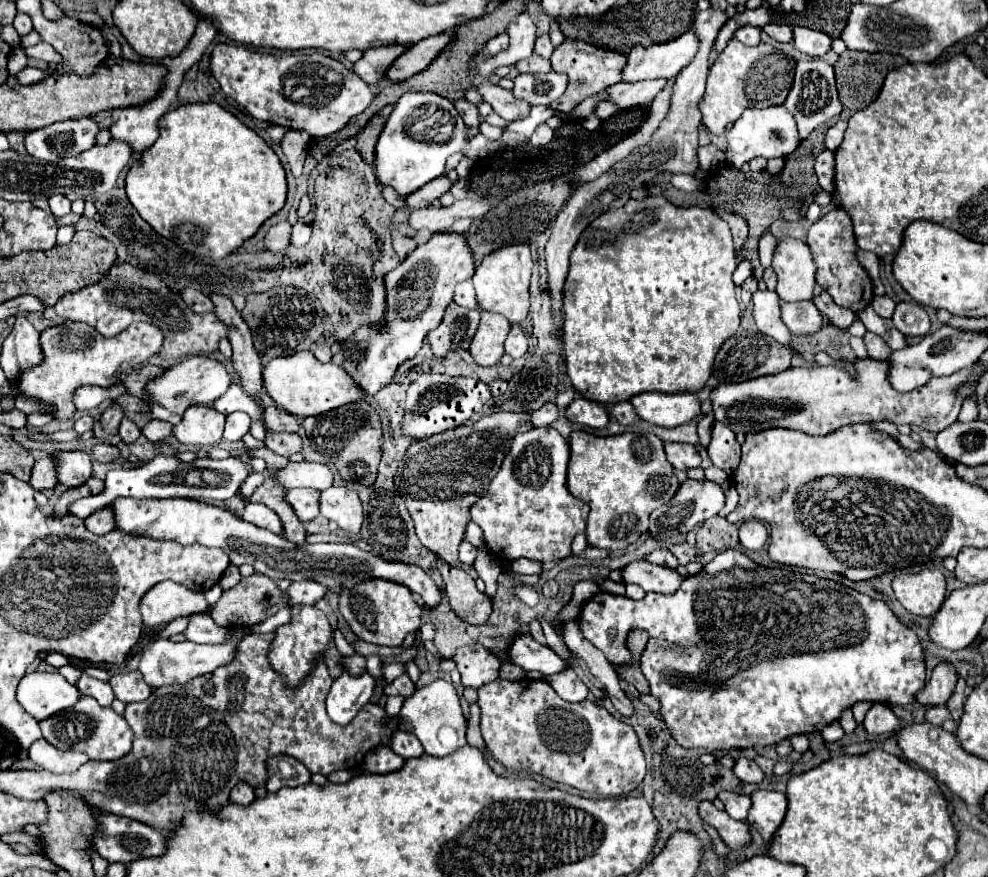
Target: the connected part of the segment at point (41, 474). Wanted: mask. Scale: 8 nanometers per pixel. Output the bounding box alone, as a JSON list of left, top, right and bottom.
[29,458,57,490]

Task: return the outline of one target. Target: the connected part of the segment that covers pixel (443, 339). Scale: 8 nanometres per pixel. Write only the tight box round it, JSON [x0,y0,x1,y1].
[427,302,479,356]

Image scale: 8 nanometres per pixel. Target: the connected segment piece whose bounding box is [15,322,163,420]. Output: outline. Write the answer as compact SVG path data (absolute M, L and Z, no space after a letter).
M65 322L61 326L51 326L41 332L45 362L41 366L25 370L19 376L15 388L25 396L51 402L57 408L55 418L69 420L77 410L73 404L73 392L79 386L83 384L113 386L123 371L138 369L145 360L157 354L161 344L163 334L153 324L147 322L133 322L119 336L113 338L105 338L97 334L93 326L81 322Z

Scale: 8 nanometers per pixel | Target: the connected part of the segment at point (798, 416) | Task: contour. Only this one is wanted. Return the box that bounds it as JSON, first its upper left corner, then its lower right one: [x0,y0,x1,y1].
[711,360,969,436]

